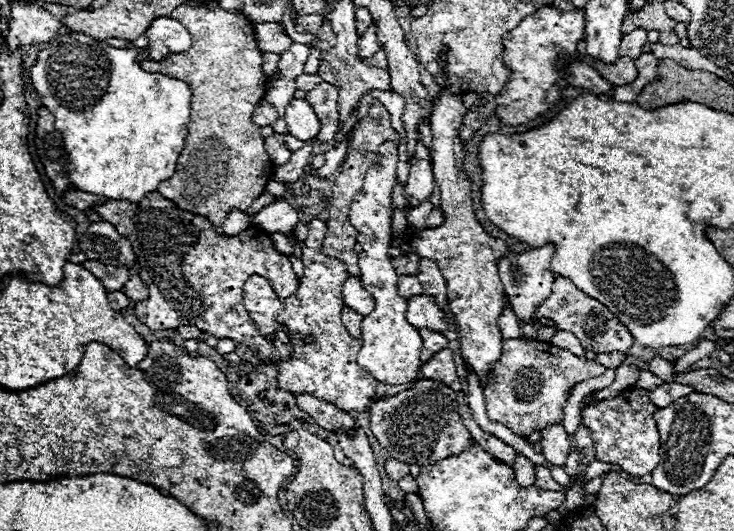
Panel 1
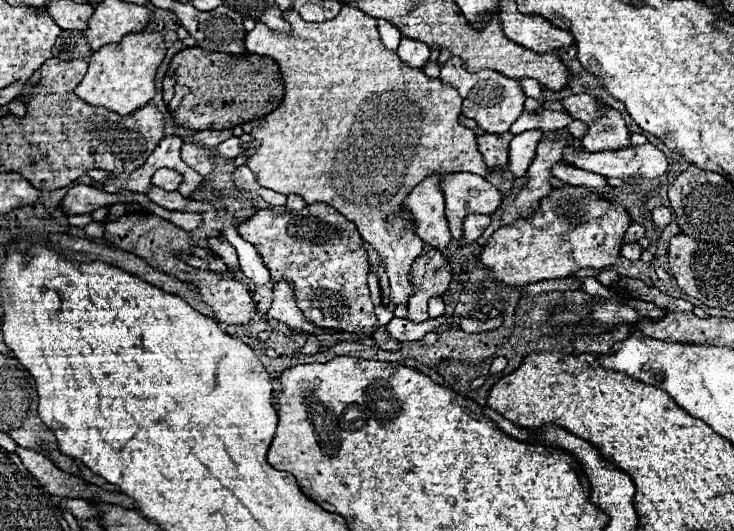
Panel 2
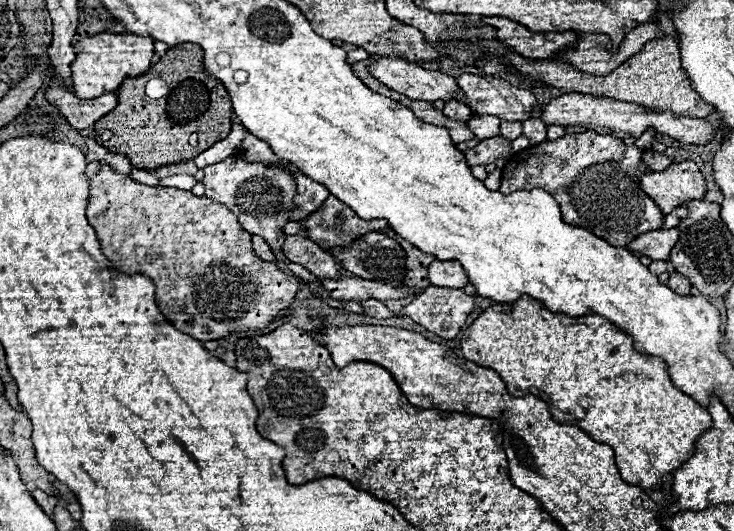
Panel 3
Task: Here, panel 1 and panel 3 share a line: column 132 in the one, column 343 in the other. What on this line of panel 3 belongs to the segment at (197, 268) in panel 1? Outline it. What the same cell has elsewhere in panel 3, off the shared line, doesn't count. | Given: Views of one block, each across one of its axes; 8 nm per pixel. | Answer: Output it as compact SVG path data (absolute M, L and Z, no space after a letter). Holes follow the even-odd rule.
M328 196L322 208L302 222L308 238L320 248L326 248L326 252L336 246L350 246L368 232L380 232L388 228L386 220L362 220L336 196Z

